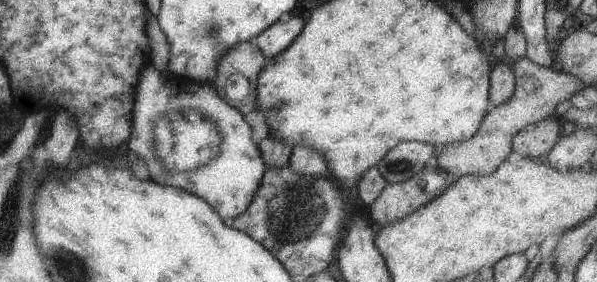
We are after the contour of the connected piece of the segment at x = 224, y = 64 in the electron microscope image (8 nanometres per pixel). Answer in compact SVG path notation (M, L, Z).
M255 42L236 43L218 59L211 85L223 101L244 116L256 107L256 75L265 62Z

